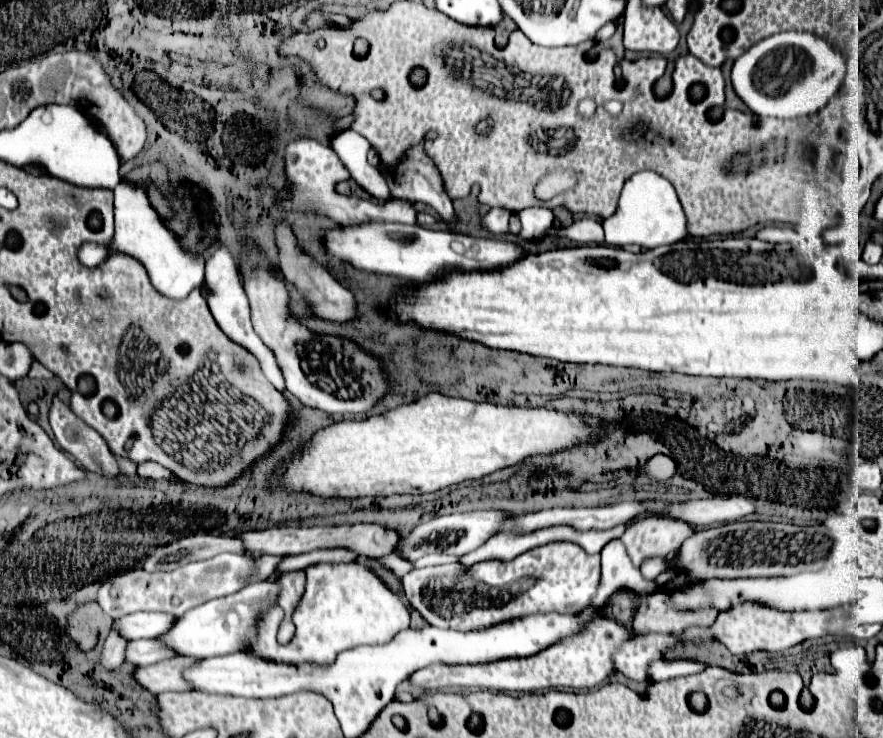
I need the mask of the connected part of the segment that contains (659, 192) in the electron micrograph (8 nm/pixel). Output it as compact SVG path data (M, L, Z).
M651 171L635 173L623 187L619 207L615 215L603 221L605 229L605 243L623 247L623 245L641 245L645 249L655 249L661 245L673 245L685 241L689 237L687 231L687 217L677 199L675 187Z

